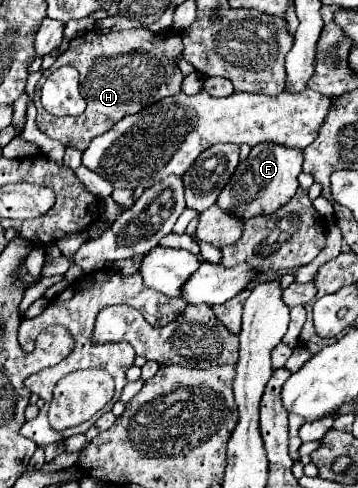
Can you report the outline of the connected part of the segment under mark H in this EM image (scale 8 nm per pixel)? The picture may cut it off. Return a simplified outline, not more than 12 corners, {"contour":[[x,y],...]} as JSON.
{"contour":[[175,31],[71,39],[87,109],[37,127],[85,151],[125,115],[181,91]]}

